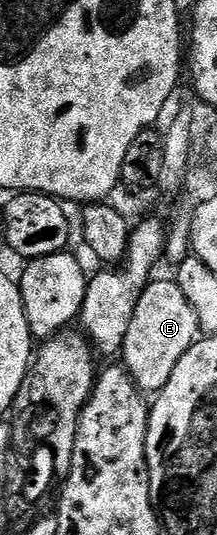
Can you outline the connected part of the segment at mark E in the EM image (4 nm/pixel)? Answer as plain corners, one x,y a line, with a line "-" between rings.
151,280
140,295
140,303
136,303
136,315
132,315
132,323
128,327
128,335
124,335
120,354
126,372
146,395
156,395
166,386
168,379
172,379
172,371
176,371
176,363
184,359
184,351
192,348
200,337
196,311
192,303
184,299
184,291
180,291
177,280
158,280

